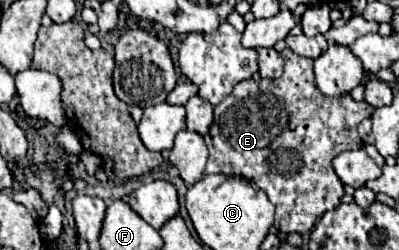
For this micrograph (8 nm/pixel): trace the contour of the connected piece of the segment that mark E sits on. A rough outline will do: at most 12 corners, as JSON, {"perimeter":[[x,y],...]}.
{"perimeter":[[277,80],[215,106],[205,174],[255,182],[279,232],[339,206],[331,160],[363,146],[371,104]]}

